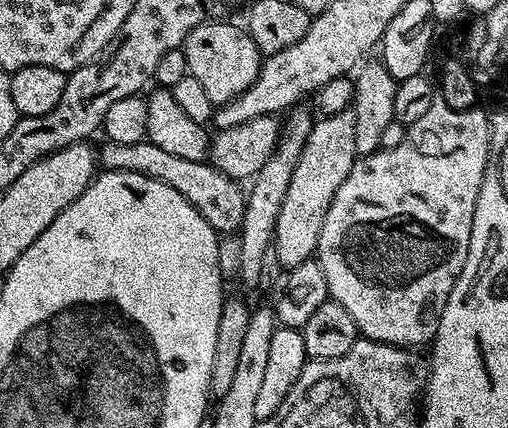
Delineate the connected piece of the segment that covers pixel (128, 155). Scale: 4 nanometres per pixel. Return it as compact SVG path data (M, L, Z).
M109 140L103 143L96 150L96 158L103 171L127 170L142 174L145 178L160 180L176 188L176 192L180 192L180 196L184 196L184 200L188 200L188 204L192 204L192 208L196 208L196 212L200 212L200 216L204 216L204 220L208 220L219 235L230 236L241 231L247 191L243 187L241 190L235 179L217 170L209 161L183 160L180 156L164 152L164 148L156 148L156 144L148 140L136 144L116 144Z

